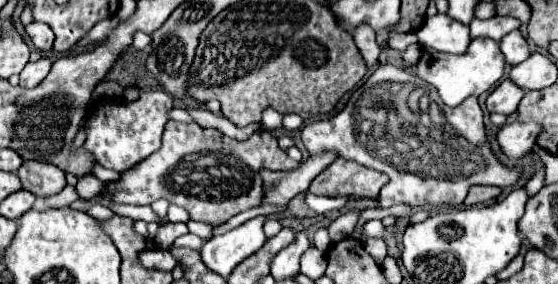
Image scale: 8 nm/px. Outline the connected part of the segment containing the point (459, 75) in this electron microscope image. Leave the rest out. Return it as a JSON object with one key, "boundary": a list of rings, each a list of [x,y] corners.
{"boundary":[[[473,38],[465,54],[443,54],[435,50],[423,50],[423,56],[417,64],[417,76],[427,84],[435,86],[441,100],[447,106],[459,106],[469,96],[479,96],[487,92],[505,70],[505,56],[501,54],[499,42],[493,38]]]}

